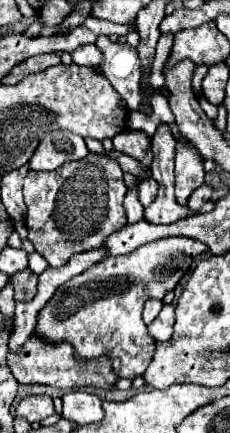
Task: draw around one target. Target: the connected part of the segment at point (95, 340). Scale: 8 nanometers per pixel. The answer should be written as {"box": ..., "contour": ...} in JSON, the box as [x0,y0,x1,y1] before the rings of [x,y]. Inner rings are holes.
{"box":[33,237,207,379],"contour":[[[165,237],[151,245],[143,245],[143,249],[137,249],[135,253],[105,257],[103,261],[85,269],[79,277],[73,277],[71,281],[67,281],[63,287],[55,291],[51,301],[39,311],[33,335],[41,337],[47,343],[63,343],[63,341],[71,343],[77,361],[91,361],[101,355],[107,355],[111,357],[115,375],[135,379],[145,373],[155,351],[155,339],[147,333],[147,325],[141,319],[145,301],[163,299],[171,289],[175,289],[179,279],[189,269],[191,259],[205,251],[207,245],[203,245],[201,241],[191,241],[187,237]]]}

